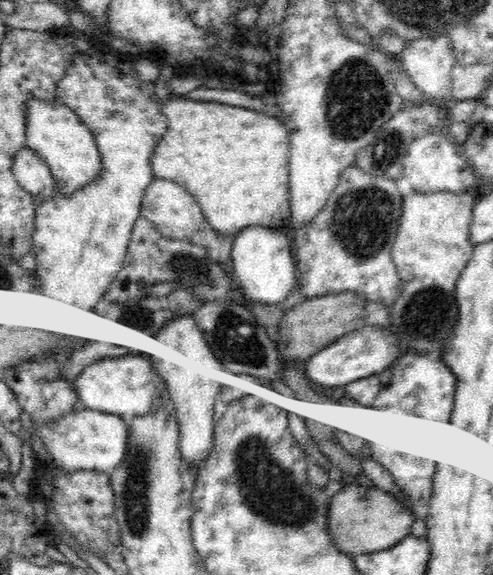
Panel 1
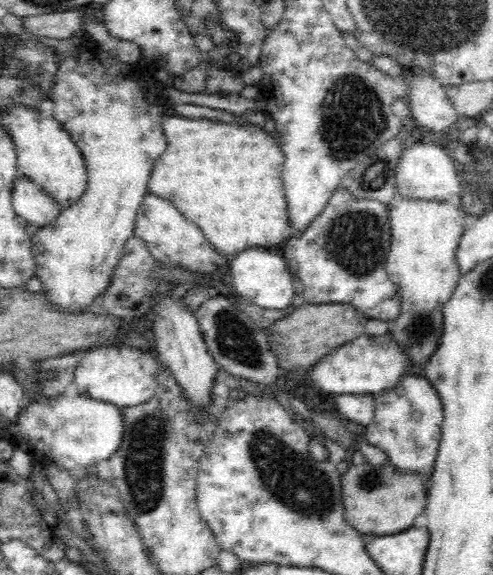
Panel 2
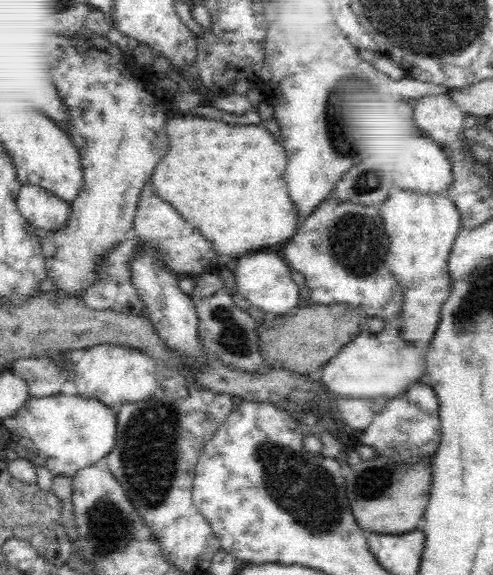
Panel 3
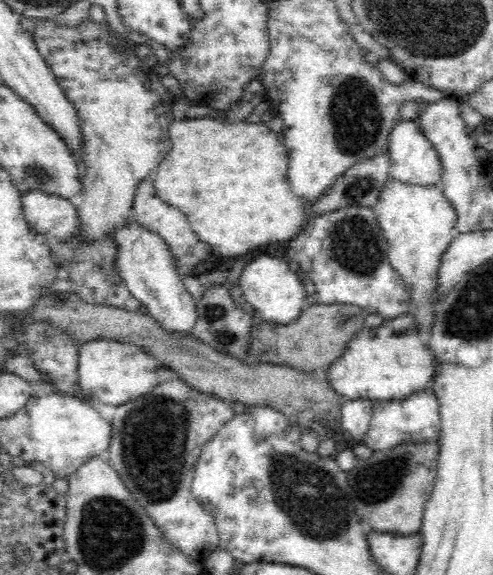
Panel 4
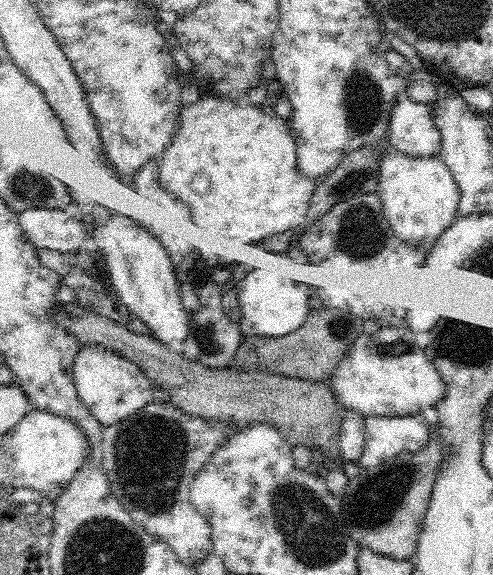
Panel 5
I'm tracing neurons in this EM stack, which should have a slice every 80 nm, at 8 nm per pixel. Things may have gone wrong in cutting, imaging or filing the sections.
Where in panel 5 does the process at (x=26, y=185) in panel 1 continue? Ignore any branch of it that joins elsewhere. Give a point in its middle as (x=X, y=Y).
(x=48, y=228)

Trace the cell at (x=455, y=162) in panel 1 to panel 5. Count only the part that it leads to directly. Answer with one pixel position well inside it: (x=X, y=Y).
(x=412, y=131)

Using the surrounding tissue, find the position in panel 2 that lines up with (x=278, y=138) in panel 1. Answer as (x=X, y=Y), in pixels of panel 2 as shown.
(x=271, y=158)

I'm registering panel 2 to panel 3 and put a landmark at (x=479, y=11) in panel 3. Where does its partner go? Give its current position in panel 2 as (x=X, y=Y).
(x=479, y=11)

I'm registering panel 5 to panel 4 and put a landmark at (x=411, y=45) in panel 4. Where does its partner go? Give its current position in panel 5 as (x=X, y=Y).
(x=417, y=29)

